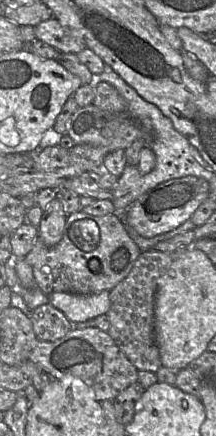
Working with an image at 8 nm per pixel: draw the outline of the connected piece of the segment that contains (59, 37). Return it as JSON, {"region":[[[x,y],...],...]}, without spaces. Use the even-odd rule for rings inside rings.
{"region":[[[51,17],[34,27],[37,40],[54,47],[62,53],[79,53],[86,44],[62,26],[57,19]]]}

